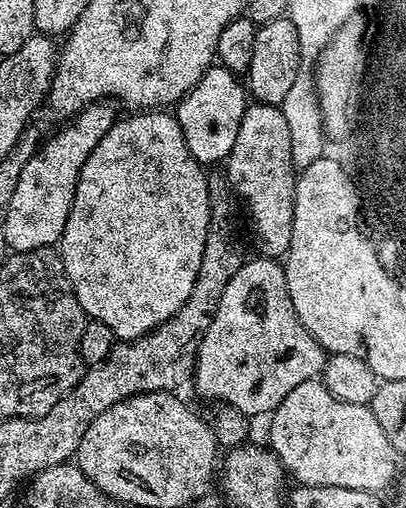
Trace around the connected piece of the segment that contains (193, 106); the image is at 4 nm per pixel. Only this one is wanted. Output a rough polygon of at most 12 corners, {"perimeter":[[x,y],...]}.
{"perimeter":[[214,66],[176,105],[202,166],[228,161],[247,88]]}

